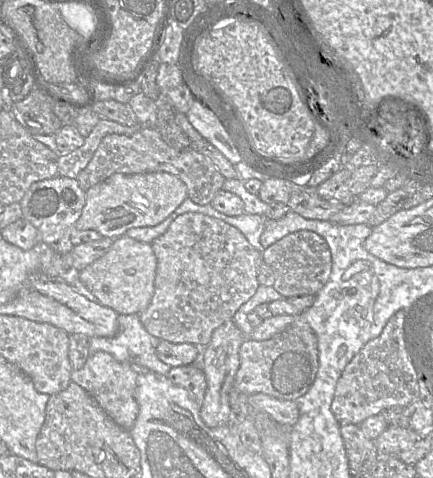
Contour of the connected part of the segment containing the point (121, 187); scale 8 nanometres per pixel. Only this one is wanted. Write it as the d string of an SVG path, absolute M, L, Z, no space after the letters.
M168 172L115 173L86 191L85 205L74 224L76 230L96 230L103 237L118 238L134 227L164 221L188 197L185 183Z

